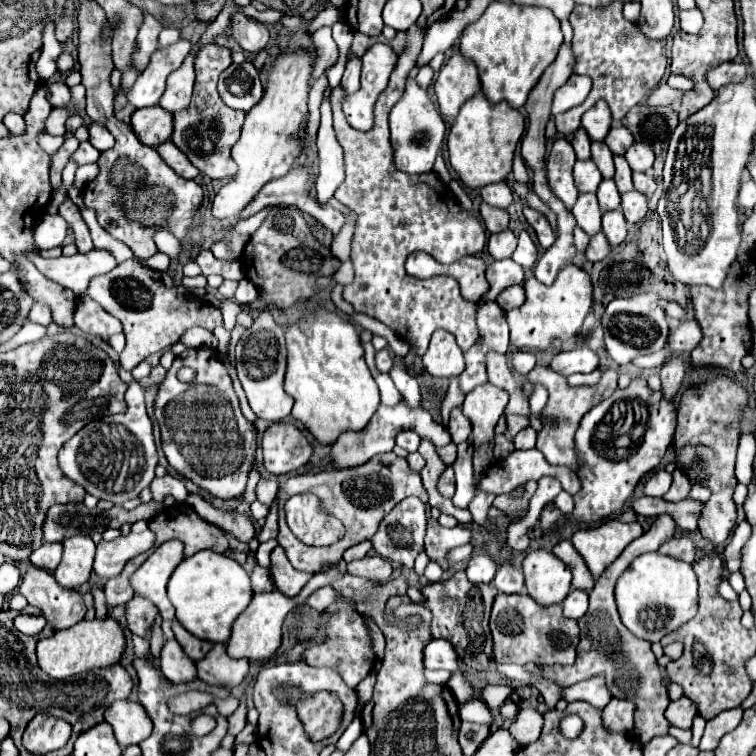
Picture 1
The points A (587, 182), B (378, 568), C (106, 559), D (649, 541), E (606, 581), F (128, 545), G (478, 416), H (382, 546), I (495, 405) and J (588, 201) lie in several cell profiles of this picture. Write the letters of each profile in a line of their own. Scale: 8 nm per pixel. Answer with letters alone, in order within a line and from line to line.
A
B
C F
D E
G I
H
J

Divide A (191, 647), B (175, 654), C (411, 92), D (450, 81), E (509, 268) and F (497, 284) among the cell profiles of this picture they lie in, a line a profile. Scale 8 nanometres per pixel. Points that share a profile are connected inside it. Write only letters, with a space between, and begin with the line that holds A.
A
B
C
D
E F

